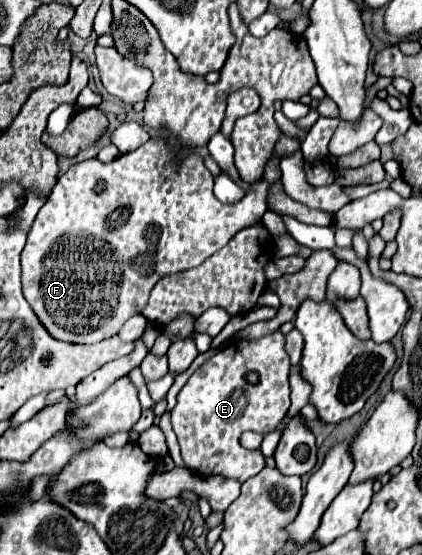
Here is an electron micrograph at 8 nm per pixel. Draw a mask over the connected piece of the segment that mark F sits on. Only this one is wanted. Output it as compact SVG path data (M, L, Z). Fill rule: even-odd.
M148 140L146 144L142 144L138 150L134 152L128 152L128 154L122 154L118 160L114 162L100 162L98 158L90 158L90 160L82 160L82 162L76 162L68 168L68 172L64 176L60 176L60 180L56 182L46 206L42 206L42 210L38 212L36 220L34 220L34 228L28 232L28 242L22 250L22 292L24 292L24 298L28 300L28 304L32 306L32 310L36 312L38 320L44 324L44 328L50 332L50 336L54 336L56 340L62 340L62 342L80 342L80 344L94 344L94 342L100 342L104 338L110 338L110 336L116 336L118 330L122 328L122 324L134 316L134 314L140 314L148 302L148 296L150 296L150 290L154 288L154 284L162 278L162 276L168 276L168 274L176 274L176 272L184 272L184 270L190 270L190 268L196 268L198 264L202 264L210 254L214 254L216 250L224 248L228 244L228 240L242 228L248 228L248 226L254 226L256 222L262 220L262 214L266 212L266 182L256 182L252 184L252 190L234 206L226 206L226 204L220 204L220 200L216 200L214 192L212 192L212 184L214 184L214 178L212 174L208 172L208 168L204 166L202 158L192 154L188 156L184 162L176 164L174 162L174 154L168 150L166 142L164 140ZM98 180L106 180L106 190L96 194L94 192L94 186ZM84 244L88 244L88 264L82 262L82 256L84 256Z

